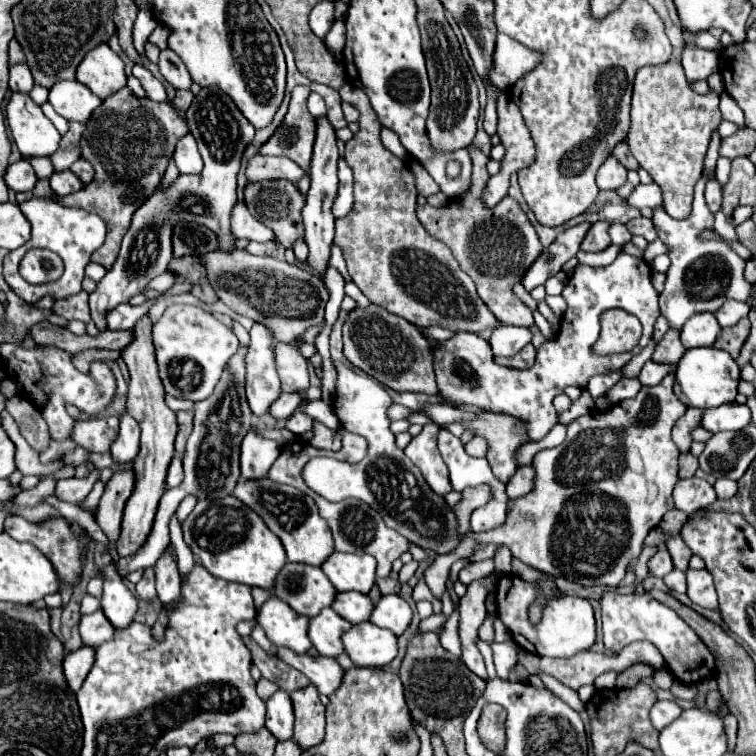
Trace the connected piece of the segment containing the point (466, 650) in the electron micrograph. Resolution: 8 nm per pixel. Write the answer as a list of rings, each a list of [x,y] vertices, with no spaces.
[[[486,576],[476,580],[468,586],[468,592],[460,598],[460,622],[458,622],[458,636],[462,642],[462,662],[480,678],[488,678],[486,666],[482,660],[480,650],[476,648],[478,642],[478,626],[486,618],[486,596],[494,592],[498,578]]]

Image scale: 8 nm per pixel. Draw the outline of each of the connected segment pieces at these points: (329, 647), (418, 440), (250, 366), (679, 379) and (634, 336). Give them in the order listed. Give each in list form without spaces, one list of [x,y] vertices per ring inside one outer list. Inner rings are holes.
[[[324,608],[318,616],[310,618],[308,638],[312,640],[312,646],[318,650],[320,656],[336,658],[338,654],[344,652],[340,636],[350,626],[352,624],[346,622],[342,616],[338,616],[332,608]]]
[[[430,422],[422,428],[422,432],[418,436],[414,436],[410,440],[410,444],[404,448],[404,454],[420,468],[424,480],[428,482],[428,486],[444,496],[452,490],[450,486],[450,480],[448,480],[448,468],[438,452],[438,446],[436,446],[436,434],[440,432],[440,428]]]
[[[256,322],[250,330],[250,348],[246,354],[246,398],[256,416],[264,416],[280,396],[274,344],[272,330]]]
[[[690,348],[676,364],[674,392],[678,394],[680,402],[684,402],[684,406],[706,410],[712,406],[734,402],[738,382],[740,382],[740,368],[736,366],[736,362],[728,352],[716,348]]]
[[[620,308],[602,312],[600,324],[602,324],[602,334],[598,342],[592,346],[592,352],[598,356],[630,352],[642,336],[640,320],[634,314],[628,314]]]

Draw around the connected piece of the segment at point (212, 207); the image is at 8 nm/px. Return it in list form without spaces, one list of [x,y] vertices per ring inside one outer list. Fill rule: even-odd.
[[[202,88],[198,96],[194,96],[192,106],[186,112],[186,122],[190,126],[190,134],[198,142],[204,168],[196,176],[180,176],[166,192],[160,192],[158,188],[134,212],[132,226],[122,238],[116,262],[112,264],[108,274],[96,284],[96,290],[90,294],[92,320],[100,330],[106,330],[104,314],[108,310],[140,294],[152,278],[156,278],[168,268],[168,262],[172,260],[170,236],[172,226],[178,218],[186,222],[204,224],[214,234],[220,234],[220,242],[224,242],[224,246],[220,246],[220,252],[236,250],[234,246],[228,246],[228,242],[236,242],[236,236],[230,232],[230,214],[232,206],[236,206],[236,176],[242,164],[242,154],[246,146],[254,140],[254,128],[232,102],[232,98],[220,88]]]

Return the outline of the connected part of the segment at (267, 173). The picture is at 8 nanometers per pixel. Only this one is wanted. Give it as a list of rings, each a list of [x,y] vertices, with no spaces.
[[[254,156],[248,162],[246,176],[248,182],[266,182],[266,180],[288,180],[288,182],[300,182],[308,172],[296,166],[288,158],[280,156]]]

